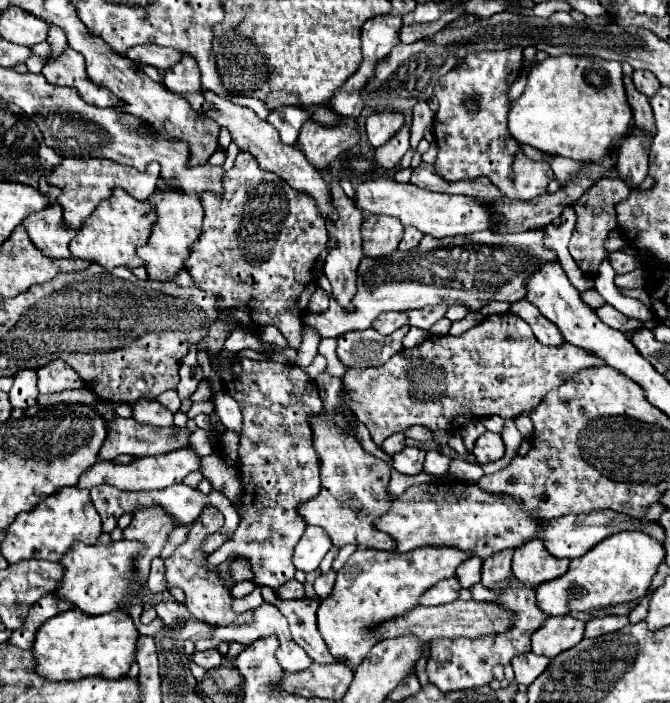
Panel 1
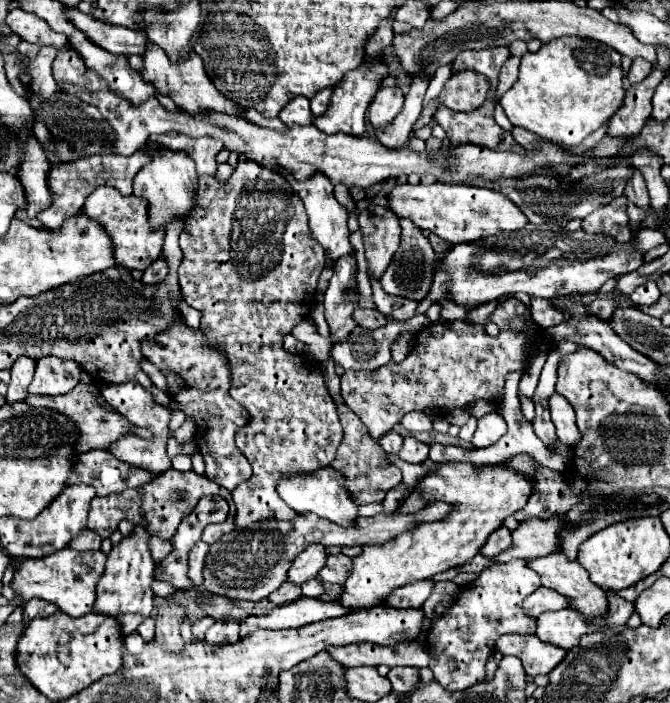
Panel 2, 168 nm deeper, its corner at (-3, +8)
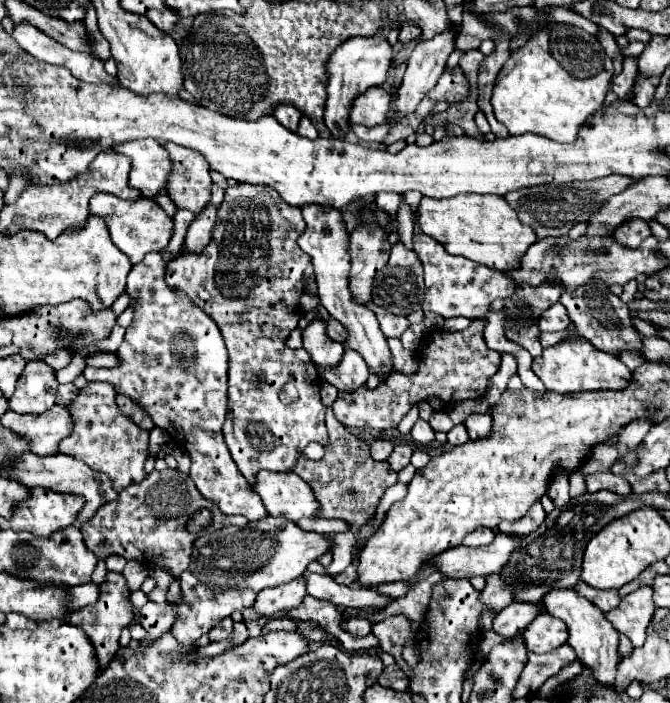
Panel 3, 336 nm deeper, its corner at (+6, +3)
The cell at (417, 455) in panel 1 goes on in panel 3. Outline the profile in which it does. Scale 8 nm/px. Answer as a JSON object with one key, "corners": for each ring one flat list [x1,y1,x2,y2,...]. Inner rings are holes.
{"corners":[[396,445,392,455,388,457,388,465,398,473,400,469,404,469,410,463,412,457,412,447,410,445]]}

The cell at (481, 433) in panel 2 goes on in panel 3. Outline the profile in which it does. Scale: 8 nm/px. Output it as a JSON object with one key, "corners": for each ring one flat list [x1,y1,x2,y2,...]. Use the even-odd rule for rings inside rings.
{"corners":[[472,413,468,415,468,419,464,421,466,429,468,429,468,435,472,441,476,439,482,439,490,433,490,427,492,427,492,417,488,413]]}

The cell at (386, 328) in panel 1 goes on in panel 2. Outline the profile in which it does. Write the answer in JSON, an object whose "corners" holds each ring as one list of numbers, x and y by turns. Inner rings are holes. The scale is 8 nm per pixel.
{"corners":[[355,308,355,322,367,330,375,330,387,324,387,316,383,316,379,310,363,310,363,308]]}

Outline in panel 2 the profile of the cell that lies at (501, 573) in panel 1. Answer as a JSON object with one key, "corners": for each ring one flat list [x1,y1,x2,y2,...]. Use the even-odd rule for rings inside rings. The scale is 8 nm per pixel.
{"corners":[[501,526,499,530,495,530,495,532,489,536,489,540,487,540,487,544,483,546,481,554,483,554,487,560,493,560,495,556,499,556,499,552,505,552,509,546,511,546,511,530,505,528,505,526]]}

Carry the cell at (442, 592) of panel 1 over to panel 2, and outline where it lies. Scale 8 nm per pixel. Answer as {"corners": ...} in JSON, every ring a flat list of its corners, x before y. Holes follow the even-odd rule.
{"corners":[[417,580,415,584,407,584,403,588,397,588,391,596,387,596,385,604,393,608,421,608,423,602,431,596,435,588,433,580]]}

